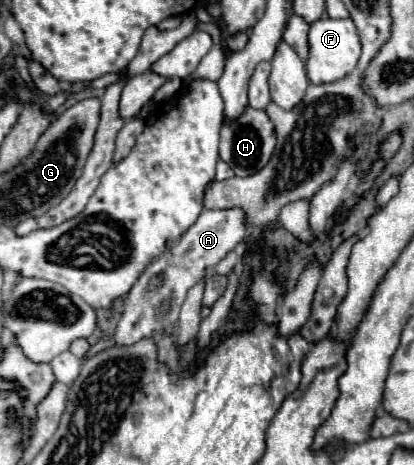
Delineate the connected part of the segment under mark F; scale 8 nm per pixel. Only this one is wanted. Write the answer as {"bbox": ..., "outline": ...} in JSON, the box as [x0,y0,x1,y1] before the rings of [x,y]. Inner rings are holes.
{"bbox":[306,17,360,85],"outline":[[[330,17],[318,19],[316,23],[310,25],[308,45],[310,45],[310,53],[306,59],[306,75],[314,85],[334,83],[338,79],[344,79],[354,71],[360,57],[358,33],[350,19],[330,19]]]}

